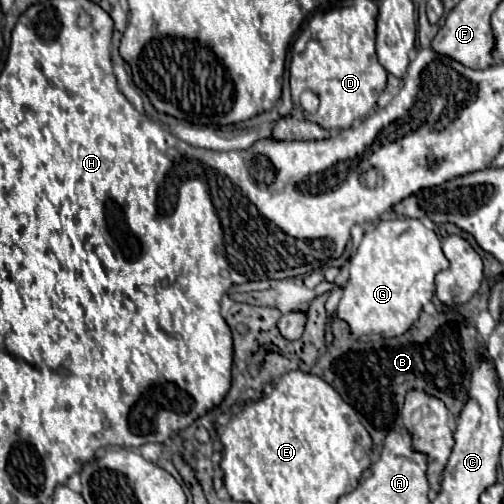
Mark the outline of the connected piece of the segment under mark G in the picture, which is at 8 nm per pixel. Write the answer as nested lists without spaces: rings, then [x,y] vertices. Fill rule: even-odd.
[[[381,220],[373,230],[365,232],[349,264],[349,280],[343,286],[337,314],[351,326],[353,336],[367,332],[383,338],[399,336],[419,318],[423,304],[433,298],[435,272],[445,268],[447,258],[441,252],[441,242],[421,220]]]

